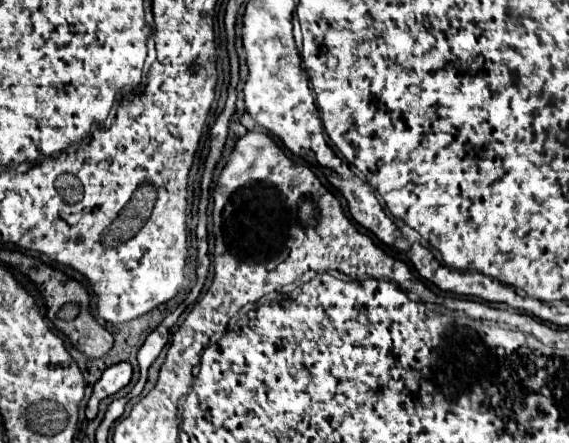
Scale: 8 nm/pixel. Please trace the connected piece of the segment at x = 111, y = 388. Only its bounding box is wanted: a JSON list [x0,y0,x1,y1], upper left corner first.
[85,363,131,419]

